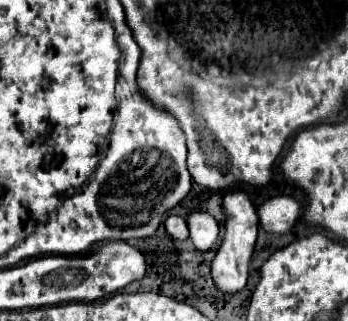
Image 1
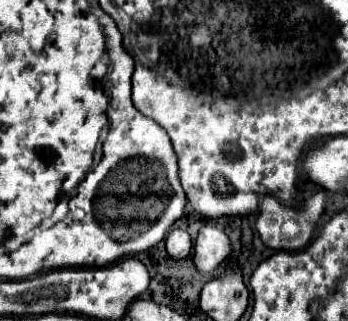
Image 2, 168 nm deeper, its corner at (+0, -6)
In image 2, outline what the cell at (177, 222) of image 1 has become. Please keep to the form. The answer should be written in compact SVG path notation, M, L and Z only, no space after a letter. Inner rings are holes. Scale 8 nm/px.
M179 228L169 232L165 244L167 244L167 254L171 258L177 258L177 260L187 258L189 252L191 252L191 236L185 230L179 230Z

